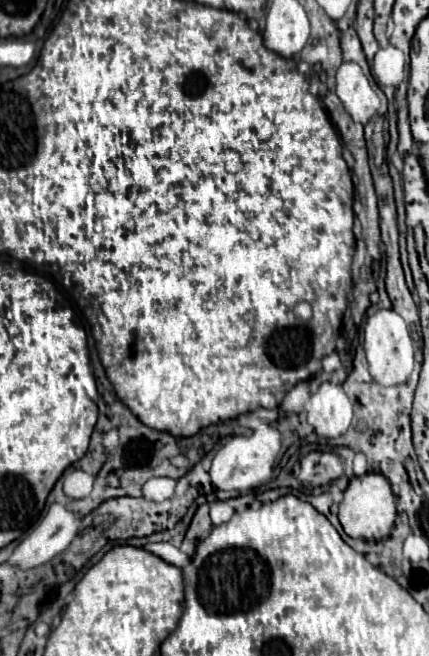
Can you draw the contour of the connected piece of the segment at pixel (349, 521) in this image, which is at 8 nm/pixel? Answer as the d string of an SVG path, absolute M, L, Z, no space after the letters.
M364 474L352 478L344 490L344 500L339 504L338 520L350 538L384 540L390 536L396 518L396 498L390 490L390 482L382 474Z

